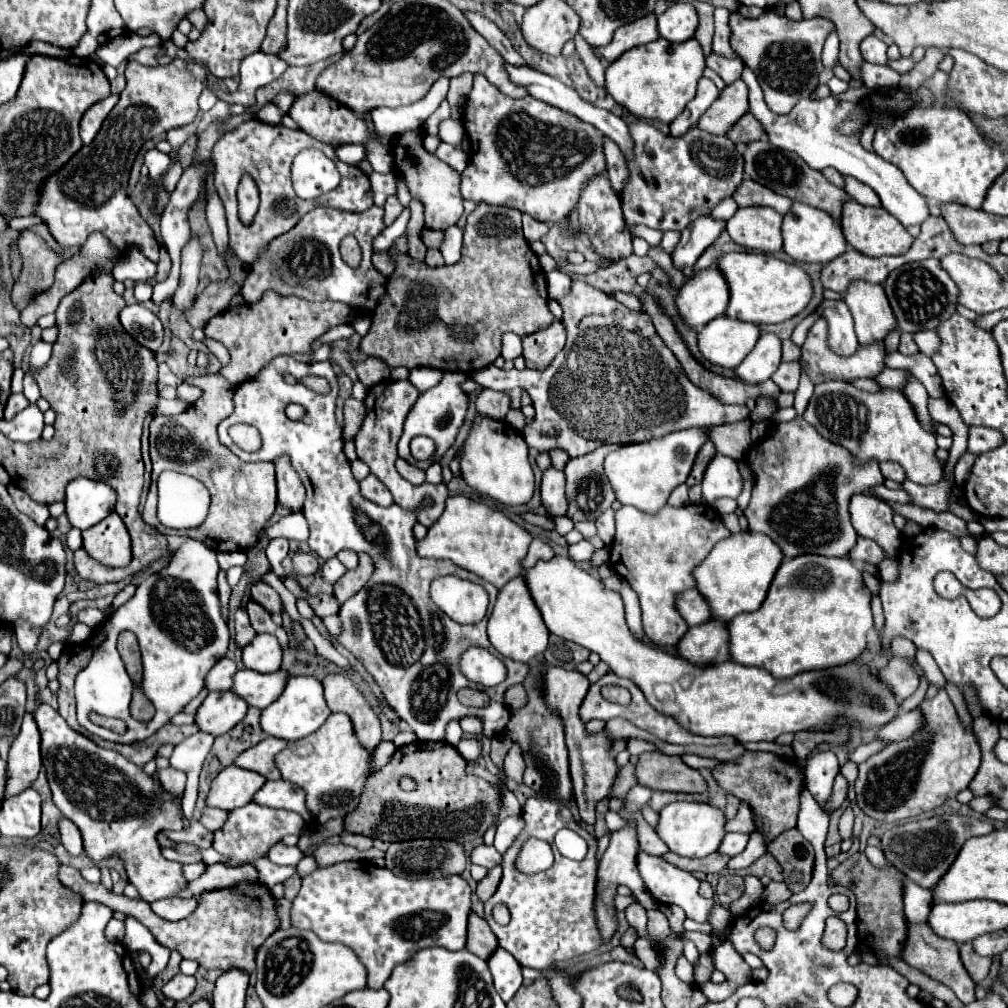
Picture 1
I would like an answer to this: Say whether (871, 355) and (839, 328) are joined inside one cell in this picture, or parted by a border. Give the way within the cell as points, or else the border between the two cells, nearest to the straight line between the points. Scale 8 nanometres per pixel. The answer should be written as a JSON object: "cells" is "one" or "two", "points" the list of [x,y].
{"cells":"two","points":[[820,317],[825,318],[825,321],[828,323],[829,345],[832,347],[832,350],[848,357],[855,354],[860,344]]}

